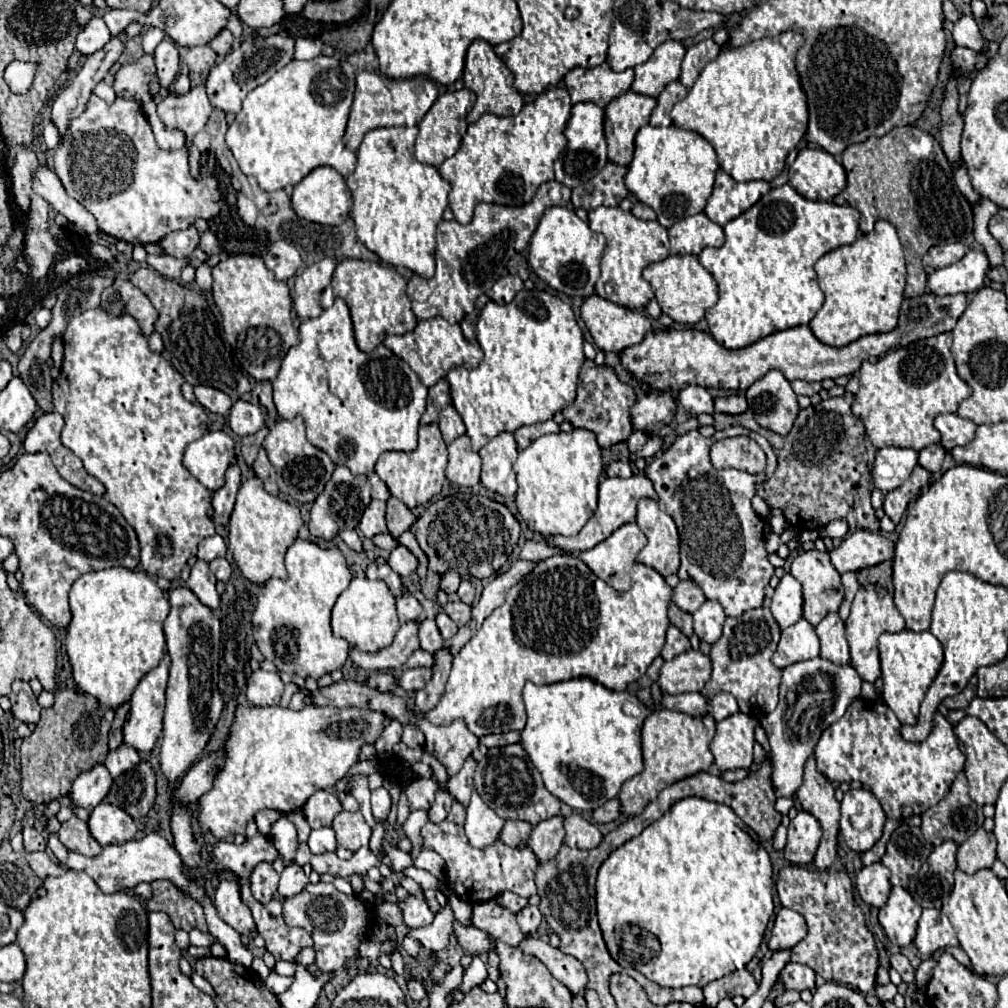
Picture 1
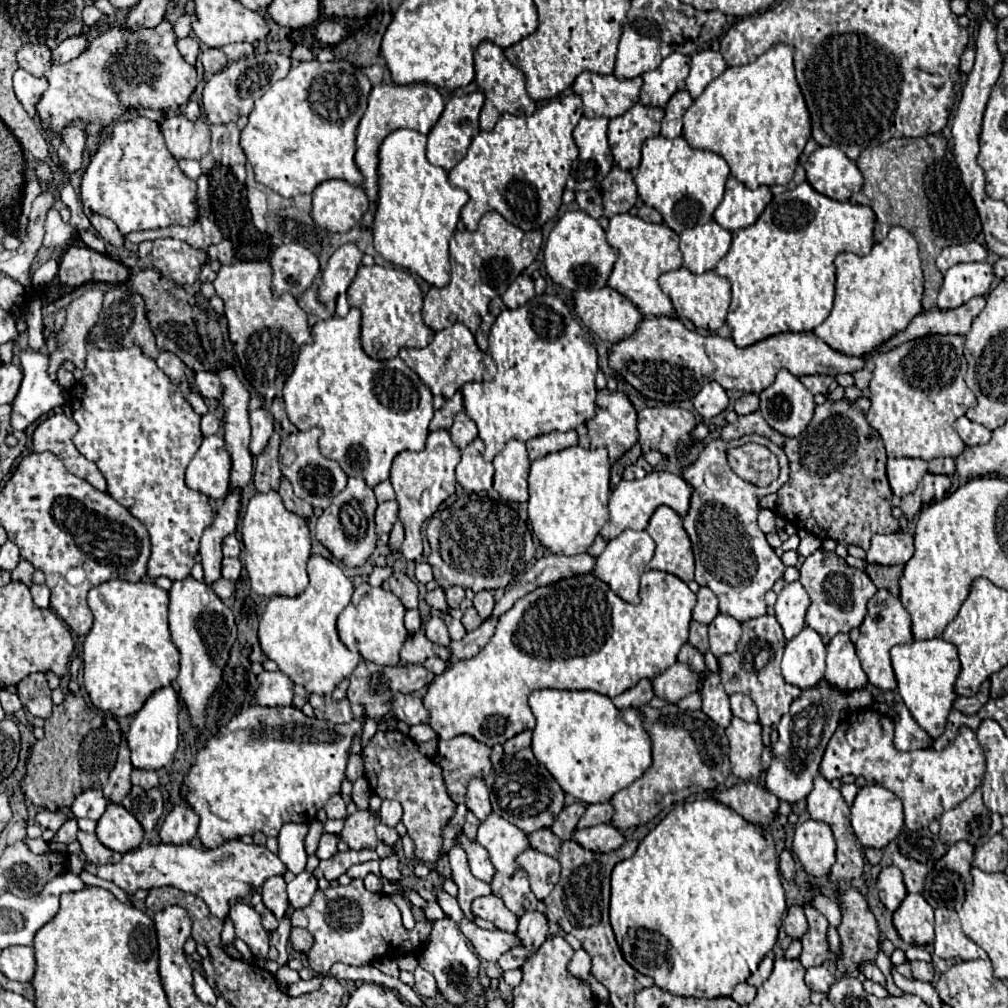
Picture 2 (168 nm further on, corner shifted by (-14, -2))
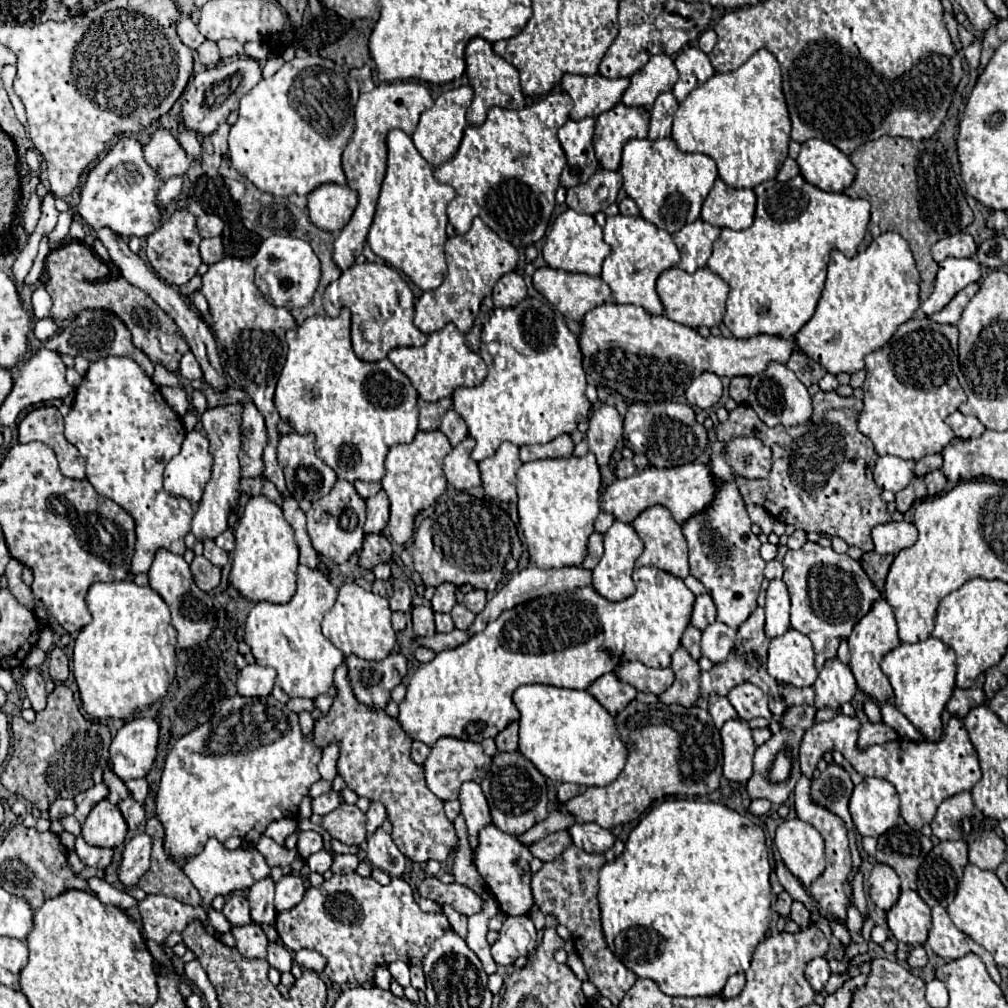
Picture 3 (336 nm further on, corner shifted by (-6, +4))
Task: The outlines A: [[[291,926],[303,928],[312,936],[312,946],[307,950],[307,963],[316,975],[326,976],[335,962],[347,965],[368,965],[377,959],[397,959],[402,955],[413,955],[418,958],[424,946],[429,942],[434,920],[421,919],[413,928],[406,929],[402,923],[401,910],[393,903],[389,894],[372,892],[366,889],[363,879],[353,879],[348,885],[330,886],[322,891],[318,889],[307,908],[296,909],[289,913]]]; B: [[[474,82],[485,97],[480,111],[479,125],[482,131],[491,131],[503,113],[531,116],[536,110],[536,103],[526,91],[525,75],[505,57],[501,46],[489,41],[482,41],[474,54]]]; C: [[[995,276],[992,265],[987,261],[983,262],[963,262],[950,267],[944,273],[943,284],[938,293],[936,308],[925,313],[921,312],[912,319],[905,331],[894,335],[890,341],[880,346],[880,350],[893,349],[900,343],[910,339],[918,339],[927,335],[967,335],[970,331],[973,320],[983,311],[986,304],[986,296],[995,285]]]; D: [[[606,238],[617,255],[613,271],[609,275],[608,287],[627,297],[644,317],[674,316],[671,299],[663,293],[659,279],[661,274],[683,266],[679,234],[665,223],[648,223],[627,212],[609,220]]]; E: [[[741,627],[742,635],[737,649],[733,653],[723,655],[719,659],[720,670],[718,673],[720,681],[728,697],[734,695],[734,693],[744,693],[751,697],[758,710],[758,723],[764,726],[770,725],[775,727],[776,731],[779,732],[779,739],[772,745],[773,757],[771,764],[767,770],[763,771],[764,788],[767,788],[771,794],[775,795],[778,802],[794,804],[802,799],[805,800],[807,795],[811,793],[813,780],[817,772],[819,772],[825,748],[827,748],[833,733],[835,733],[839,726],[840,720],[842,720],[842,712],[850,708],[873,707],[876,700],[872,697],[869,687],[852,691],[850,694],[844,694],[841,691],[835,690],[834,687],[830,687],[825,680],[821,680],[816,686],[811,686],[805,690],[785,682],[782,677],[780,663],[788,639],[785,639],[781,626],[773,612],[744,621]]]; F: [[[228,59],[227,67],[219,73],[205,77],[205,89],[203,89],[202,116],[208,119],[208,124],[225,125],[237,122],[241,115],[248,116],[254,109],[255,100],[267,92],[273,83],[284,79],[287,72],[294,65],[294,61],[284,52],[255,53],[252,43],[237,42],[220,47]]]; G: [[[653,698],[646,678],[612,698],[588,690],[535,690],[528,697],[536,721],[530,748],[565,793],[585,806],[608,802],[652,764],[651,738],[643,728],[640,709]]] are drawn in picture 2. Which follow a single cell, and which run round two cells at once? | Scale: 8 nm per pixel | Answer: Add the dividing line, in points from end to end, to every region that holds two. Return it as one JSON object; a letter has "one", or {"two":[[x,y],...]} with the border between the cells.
{"A":"one","B":"one","C":{"two":[[985,296],[973,296],[955,308],[936,308]]},"D":"one","E":{"two":[[804,690],[789,705],[788,710],[775,726]]},"F":{"two":[[255,53],[248,57],[241,57],[228,62]]},"G":{"two":[[612,698],[611,701],[619,708],[636,708],[639,710]]}}

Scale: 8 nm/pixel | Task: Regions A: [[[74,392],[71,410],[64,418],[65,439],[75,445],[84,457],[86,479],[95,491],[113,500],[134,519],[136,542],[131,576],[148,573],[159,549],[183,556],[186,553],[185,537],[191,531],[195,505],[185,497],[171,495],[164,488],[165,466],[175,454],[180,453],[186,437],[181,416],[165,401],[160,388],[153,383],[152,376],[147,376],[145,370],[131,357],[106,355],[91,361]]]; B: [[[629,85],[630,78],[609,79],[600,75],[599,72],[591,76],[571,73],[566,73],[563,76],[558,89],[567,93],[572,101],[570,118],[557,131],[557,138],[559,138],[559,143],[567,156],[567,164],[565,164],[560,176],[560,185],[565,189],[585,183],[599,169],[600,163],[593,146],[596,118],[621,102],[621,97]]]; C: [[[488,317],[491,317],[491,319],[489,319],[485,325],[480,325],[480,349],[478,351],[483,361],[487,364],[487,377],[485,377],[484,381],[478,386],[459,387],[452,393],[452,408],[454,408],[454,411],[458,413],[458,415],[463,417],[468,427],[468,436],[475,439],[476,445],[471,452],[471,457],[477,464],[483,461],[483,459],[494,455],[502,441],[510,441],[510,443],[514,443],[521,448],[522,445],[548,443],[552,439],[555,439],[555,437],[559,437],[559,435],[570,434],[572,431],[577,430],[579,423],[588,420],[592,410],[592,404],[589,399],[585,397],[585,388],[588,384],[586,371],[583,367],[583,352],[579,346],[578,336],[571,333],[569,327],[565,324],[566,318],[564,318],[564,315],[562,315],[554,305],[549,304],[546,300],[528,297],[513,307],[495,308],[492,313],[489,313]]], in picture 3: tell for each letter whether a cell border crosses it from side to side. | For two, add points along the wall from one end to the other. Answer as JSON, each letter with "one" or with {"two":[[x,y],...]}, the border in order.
{"A":"one","B":{"two":[[569,118],[574,120],[579,120],[585,116],[593,116],[595,118]]},"C":"one"}

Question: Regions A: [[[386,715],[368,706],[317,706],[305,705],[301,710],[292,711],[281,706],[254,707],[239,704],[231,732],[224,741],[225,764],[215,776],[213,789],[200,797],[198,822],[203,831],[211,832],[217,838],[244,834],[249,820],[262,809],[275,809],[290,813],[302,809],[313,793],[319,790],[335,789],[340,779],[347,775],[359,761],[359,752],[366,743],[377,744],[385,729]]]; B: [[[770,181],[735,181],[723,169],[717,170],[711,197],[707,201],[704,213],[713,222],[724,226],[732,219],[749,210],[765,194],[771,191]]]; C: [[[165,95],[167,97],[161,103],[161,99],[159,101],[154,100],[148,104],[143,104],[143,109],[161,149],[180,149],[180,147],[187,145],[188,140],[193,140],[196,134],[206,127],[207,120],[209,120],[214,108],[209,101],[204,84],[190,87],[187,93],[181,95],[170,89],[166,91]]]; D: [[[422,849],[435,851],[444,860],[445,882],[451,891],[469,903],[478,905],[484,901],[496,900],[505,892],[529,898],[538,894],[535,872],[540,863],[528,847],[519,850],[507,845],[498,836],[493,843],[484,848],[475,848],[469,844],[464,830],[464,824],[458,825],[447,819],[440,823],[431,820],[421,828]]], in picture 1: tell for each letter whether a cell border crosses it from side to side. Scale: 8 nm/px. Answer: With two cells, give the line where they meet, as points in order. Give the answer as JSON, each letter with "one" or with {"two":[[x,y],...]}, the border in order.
{"A":"one","B":"one","C":{"two":[[157,101],[155,105],[160,120],[168,128],[179,128],[187,140]]},"D":"one"}

